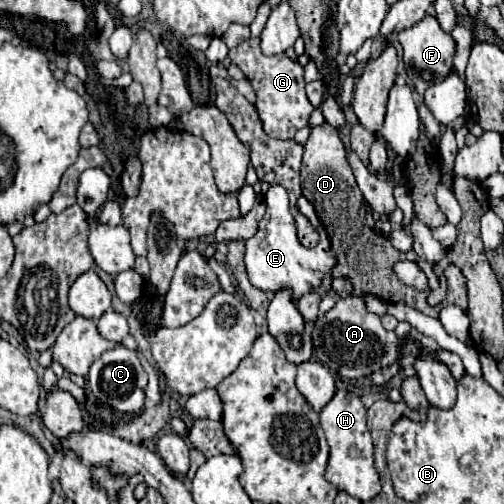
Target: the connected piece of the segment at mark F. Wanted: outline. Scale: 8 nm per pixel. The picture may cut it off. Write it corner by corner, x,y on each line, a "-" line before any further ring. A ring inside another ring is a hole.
426,16
420,22
416,22
412,28
392,34
392,40
398,40
402,44
406,72
412,78
412,82
420,94
426,88
430,88
432,84
442,82
442,78
446,78
454,70
452,60
454,60
454,52
456,52
456,42
448,32
444,32
440,28
440,24
434,16

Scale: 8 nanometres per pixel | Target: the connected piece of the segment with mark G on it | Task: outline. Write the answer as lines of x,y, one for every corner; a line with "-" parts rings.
250,38
232,48
228,56
246,74
256,90
256,110
260,114
264,132
272,138
294,138
294,134
308,124
308,116
314,110
304,92
304,68
286,54
264,56
258,38

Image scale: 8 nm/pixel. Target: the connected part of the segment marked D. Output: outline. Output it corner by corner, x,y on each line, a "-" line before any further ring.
324,122
322,126
314,126
308,142
304,144
302,194
314,204
322,222
328,226
332,248
334,248
334,254
336,254
336,260
338,260
338,266
332,272
334,278
348,276
352,280
354,288
356,288
356,294
370,292
370,294
376,294
376,296
384,298
386,302
404,302
410,308
416,308
426,316
438,318
442,308
440,306
430,308
430,304
426,302
428,292
418,292
418,290
402,284
392,272
394,262
416,260
426,270
426,274
430,278
430,288
438,288
438,278
432,270
432,264
424,262
414,252
404,254
404,252
394,250
386,236
382,236
378,232
372,232
364,224
364,220
366,220
364,204
366,202
362,198
362,192
358,190
358,184
356,184
354,174
350,170
350,164
346,160
346,148
344,148
344,142
340,138
340,132
338,132
338,128
330,126
328,122

